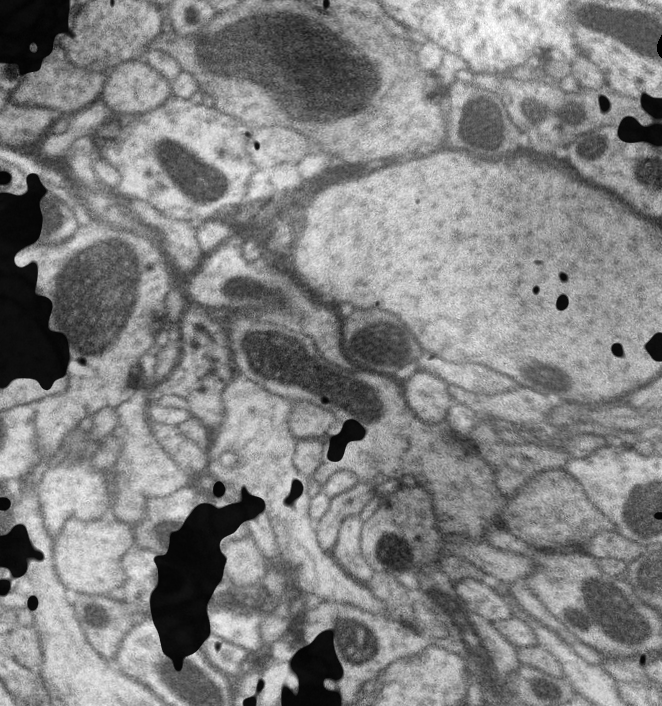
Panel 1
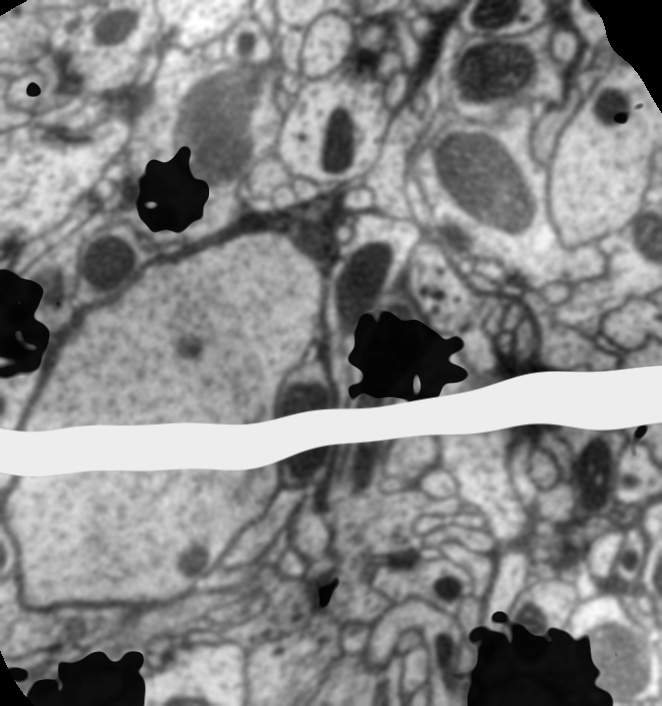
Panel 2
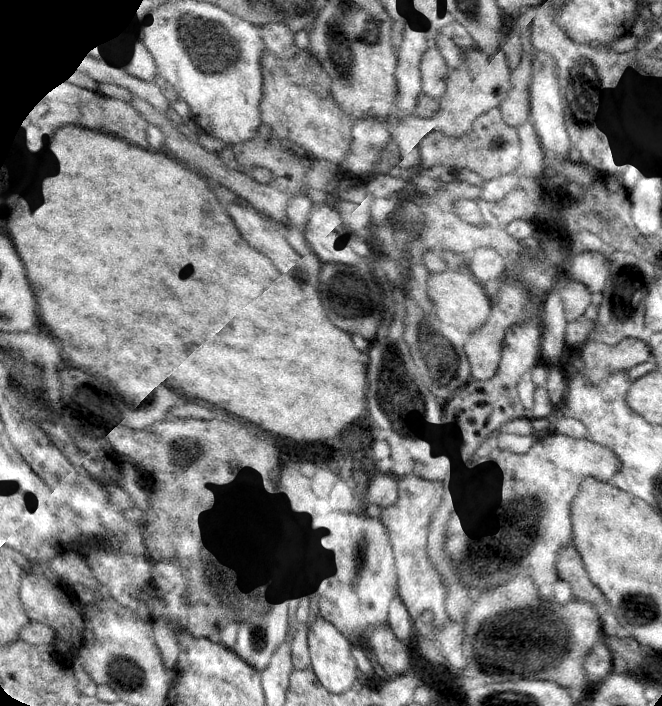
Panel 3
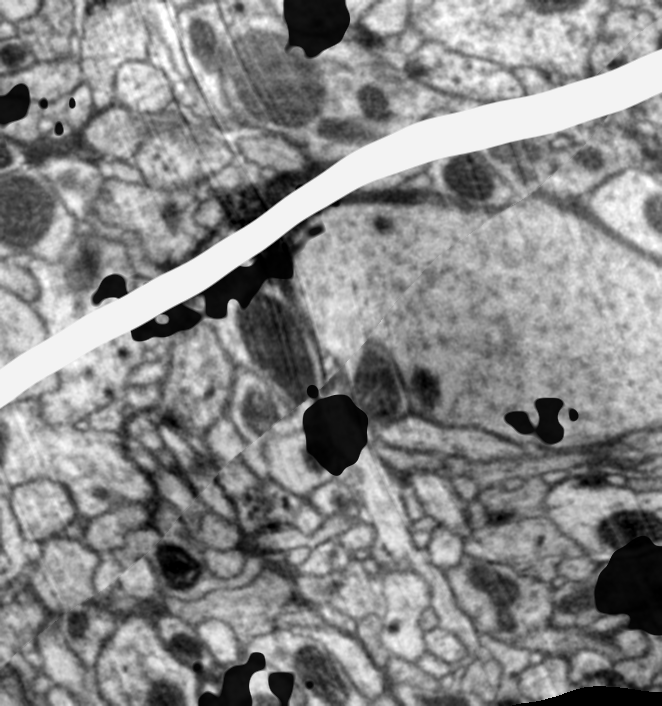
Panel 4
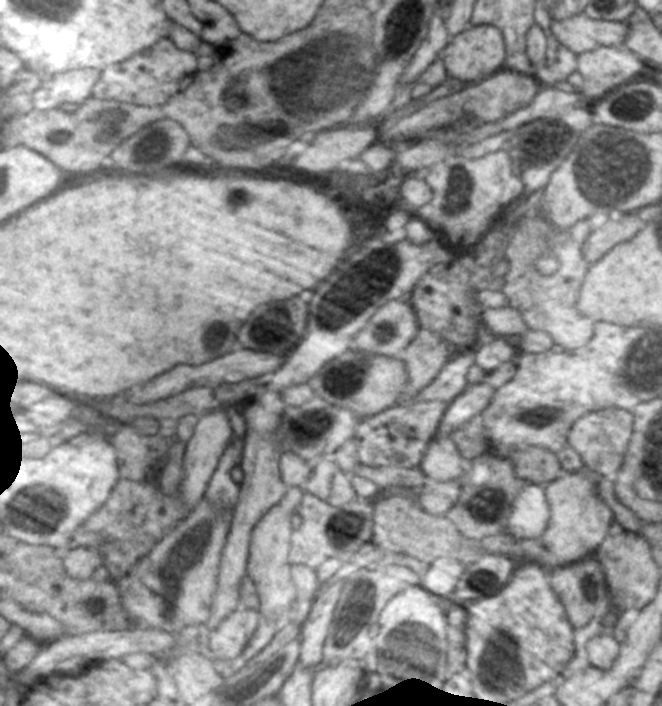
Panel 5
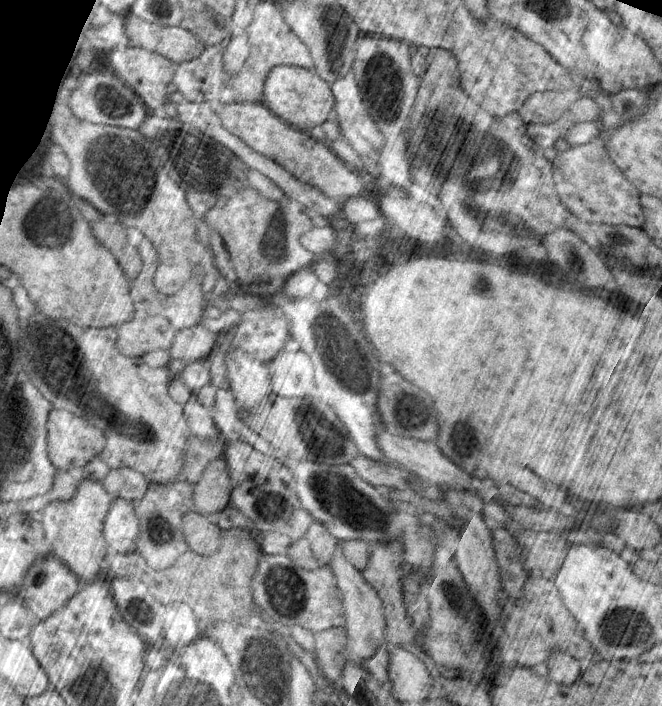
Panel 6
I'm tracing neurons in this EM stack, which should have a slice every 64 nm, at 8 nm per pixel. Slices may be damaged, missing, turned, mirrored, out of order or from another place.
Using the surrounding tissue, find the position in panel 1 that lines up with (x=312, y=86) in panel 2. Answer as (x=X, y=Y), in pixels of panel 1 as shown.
(x=175, y=108)

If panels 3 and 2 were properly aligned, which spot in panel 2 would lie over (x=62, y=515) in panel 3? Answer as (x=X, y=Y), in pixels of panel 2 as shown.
(x=50, y=159)

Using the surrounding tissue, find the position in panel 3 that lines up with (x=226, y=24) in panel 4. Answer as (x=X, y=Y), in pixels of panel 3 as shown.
(x=234, y=617)

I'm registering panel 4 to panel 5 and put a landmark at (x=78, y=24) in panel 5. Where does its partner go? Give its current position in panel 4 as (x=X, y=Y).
(x=530, y=22)

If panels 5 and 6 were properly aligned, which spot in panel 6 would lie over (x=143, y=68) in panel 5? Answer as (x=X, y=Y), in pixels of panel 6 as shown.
(x=602, y=180)

